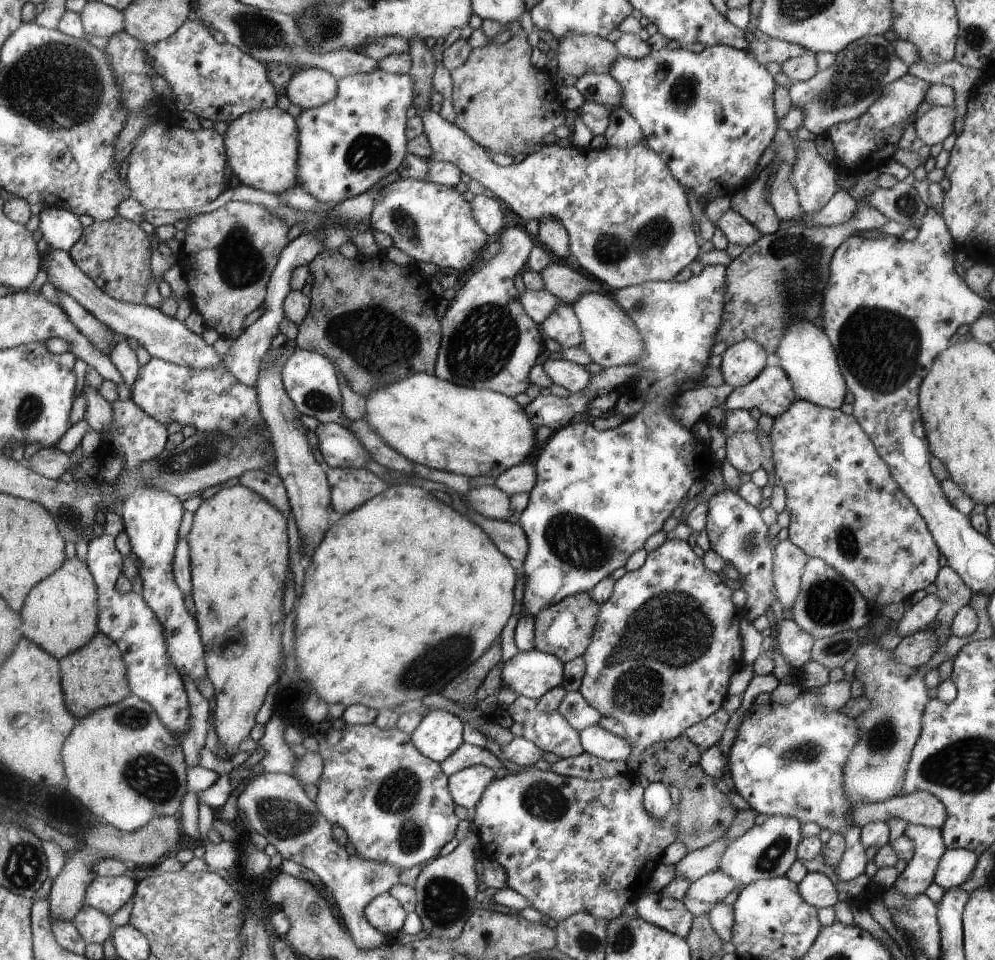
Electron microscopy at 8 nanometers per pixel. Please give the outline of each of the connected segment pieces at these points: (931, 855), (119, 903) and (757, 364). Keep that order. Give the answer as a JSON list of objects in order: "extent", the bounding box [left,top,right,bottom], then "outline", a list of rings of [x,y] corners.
[{"extent":[894,823,946,899],"outline":[[[908,823],[905,834],[914,844],[914,855],[907,862],[904,872],[897,877],[894,886],[911,899],[924,893],[933,883],[946,849],[940,829]]]},{"extent":[86,876,136,917],"outline":[[[130,876],[99,877],[91,886],[86,905],[102,910],[112,917],[134,897],[136,882]]]},{"extent":[719,339,769,387],"outline":[[[745,339],[728,346],[719,369],[727,384],[742,387],[761,375],[769,354],[757,341]]]}]

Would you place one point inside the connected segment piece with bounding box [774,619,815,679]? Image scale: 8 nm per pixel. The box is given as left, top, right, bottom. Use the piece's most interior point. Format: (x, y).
(795, 645)

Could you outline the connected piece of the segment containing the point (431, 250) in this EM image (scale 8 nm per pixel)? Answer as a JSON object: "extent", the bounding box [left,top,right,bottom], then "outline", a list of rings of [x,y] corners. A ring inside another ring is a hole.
{"extent":[370,177,488,270],"outline":[[[401,177],[379,190],[370,221],[371,230],[392,236],[393,246],[414,258],[416,263],[432,263],[440,270],[464,270],[476,260],[480,248],[488,240],[488,236],[473,216],[472,204],[466,204],[466,200],[454,187],[409,177]]]}

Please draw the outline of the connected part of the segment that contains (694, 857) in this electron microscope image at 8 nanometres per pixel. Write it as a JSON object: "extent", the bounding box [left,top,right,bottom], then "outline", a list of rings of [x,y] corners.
{"extent":[676,838,730,882],"outline":[[[721,838],[702,849],[690,851],[682,861],[676,865],[676,877],[686,876],[691,882],[699,880],[702,876],[716,871],[718,856],[724,852],[730,841]]]}

